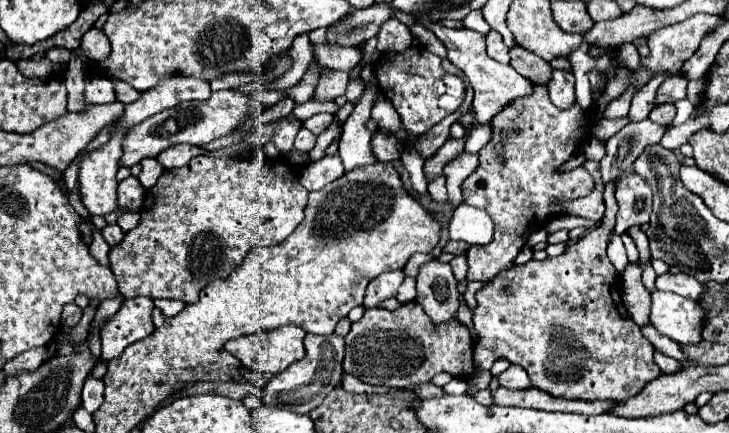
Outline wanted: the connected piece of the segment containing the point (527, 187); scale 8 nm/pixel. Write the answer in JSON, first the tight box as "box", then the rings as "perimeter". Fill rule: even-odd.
{"box":[462,84,592,282],"perimeter":[[[532,84],[532,94],[514,98],[492,120],[492,138],[478,152],[478,168],[462,182],[464,202],[482,208],[494,222],[494,238],[486,246],[470,246],[468,280],[488,282],[500,270],[512,266],[516,254],[526,244],[528,234],[538,230],[550,214],[556,212],[556,200],[570,200],[590,194],[592,188],[568,188],[566,182],[556,180],[558,166],[568,162],[578,148],[590,138],[592,108],[582,108],[574,102],[568,110],[556,108],[550,100],[546,84]],[[584,120],[584,126],[582,122]],[[576,124],[576,126],[574,126]]]}

